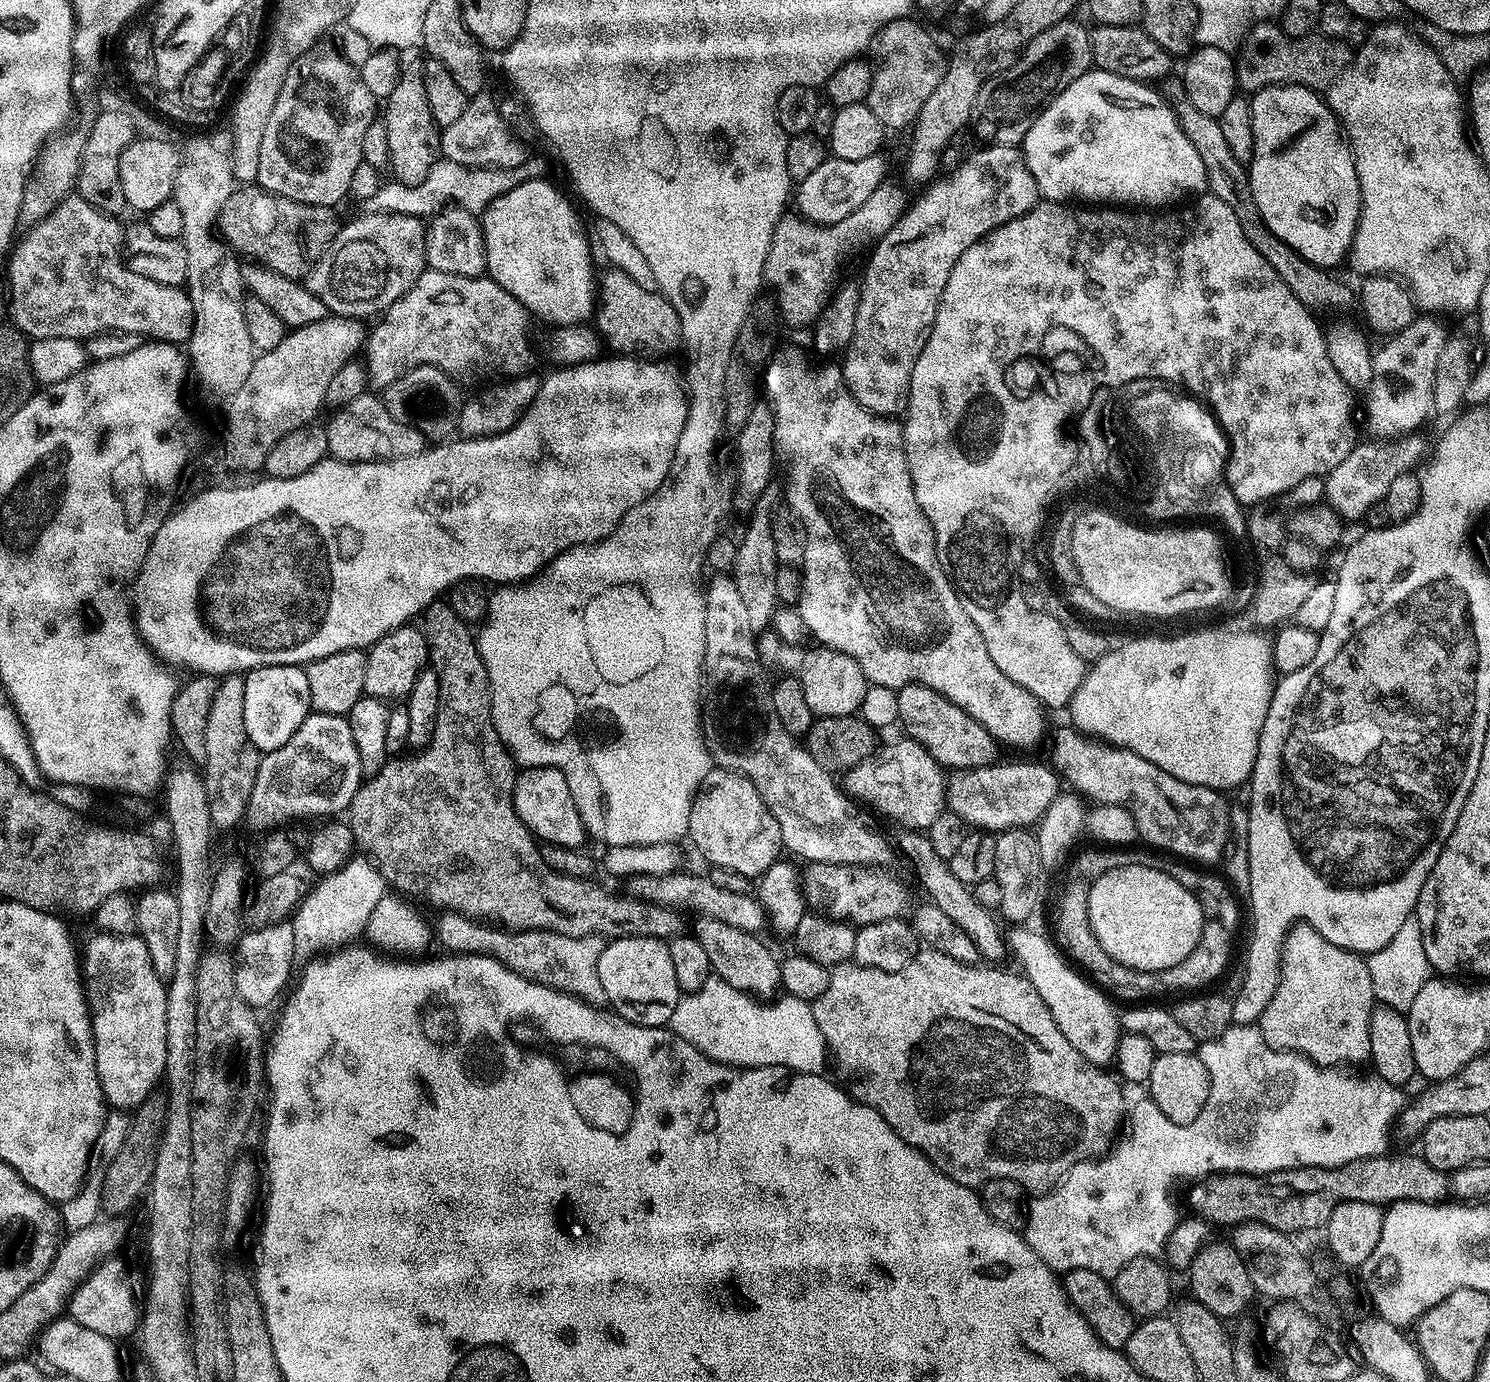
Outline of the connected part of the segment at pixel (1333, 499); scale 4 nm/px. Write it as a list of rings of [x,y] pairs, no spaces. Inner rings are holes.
[[[1409,434],[1395,438],[1371,438],[1357,443],[1346,459],[1340,462],[1324,480],[1324,493],[1327,503],[1345,521],[1351,522],[1364,518],[1383,501],[1384,495],[1390,490],[1394,478],[1398,474],[1406,474],[1415,469],[1420,459],[1425,459],[1424,451],[1428,444],[1420,434]]]

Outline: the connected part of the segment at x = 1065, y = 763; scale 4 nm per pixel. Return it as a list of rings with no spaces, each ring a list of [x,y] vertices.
[[[1071,726],[1060,728],[1052,740],[1051,767],[1065,785],[1073,788],[1073,793],[1081,792],[1086,799],[1092,800],[1093,805],[1108,804],[1122,807],[1129,812],[1136,823],[1139,839],[1145,845],[1153,844],[1164,854],[1171,854],[1176,858],[1183,858],[1197,865],[1212,864],[1216,859],[1225,855],[1230,843],[1230,808],[1224,805],[1224,800],[1215,788],[1198,786],[1190,782],[1182,782],[1182,778],[1174,778],[1174,774],[1166,774],[1166,770],[1158,770],[1154,762],[1146,762],[1138,754],[1125,748],[1117,748],[1114,744],[1105,744],[1083,732],[1076,731]]]

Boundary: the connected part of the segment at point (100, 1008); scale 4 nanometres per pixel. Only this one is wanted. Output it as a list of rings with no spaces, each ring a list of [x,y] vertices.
[[[95,934],[82,950],[82,983],[92,1017],[92,1041],[96,1047],[96,1069],[105,1101],[116,1110],[135,1110],[144,1099],[157,1091],[166,1066],[165,981],[155,973],[150,953],[140,936]]]

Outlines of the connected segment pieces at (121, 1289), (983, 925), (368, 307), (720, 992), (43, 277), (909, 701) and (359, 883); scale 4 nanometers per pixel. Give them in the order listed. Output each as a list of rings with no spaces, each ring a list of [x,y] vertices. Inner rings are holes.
[[[117,1258],[101,1260],[96,1269],[76,1287],[76,1293],[68,1302],[67,1315],[76,1320],[86,1330],[95,1330],[111,1340],[119,1341],[120,1336],[135,1333],[142,1323],[142,1300],[136,1297],[132,1276],[128,1268]]]
[[[904,830],[899,834],[901,835],[900,852],[908,859],[908,864],[912,867],[917,882],[924,887],[924,892],[928,895],[927,899],[934,906],[938,906],[938,910],[943,910],[952,921],[958,922],[958,926],[962,926],[962,930],[966,930],[966,934],[970,934],[970,938],[978,946],[981,957],[985,961],[1000,962],[996,960],[1006,956],[1006,942],[1002,937],[1002,932],[999,932],[992,922],[993,913],[989,909],[981,907],[975,900],[973,889],[969,885],[954,878],[948,862],[938,858],[938,853],[934,851],[934,846],[930,846],[927,835],[916,830]]]
[[[368,212],[348,225],[341,227],[320,259],[308,269],[306,273],[306,287],[310,294],[322,298],[322,302],[334,316],[350,316],[365,318],[364,316],[379,317],[387,310],[420,275],[426,271],[424,259],[424,234],[426,224],[418,216],[395,216],[385,212]]]
[[[710,978],[702,986],[702,990],[681,995],[678,1006],[674,1006],[674,1014],[670,1021],[670,1031],[678,1038],[690,1042],[702,1054],[720,1064],[729,1064],[732,1068],[791,1068],[793,1072],[823,1073],[828,1050],[824,1046],[822,1030],[818,1030],[818,1022],[814,1022],[814,1014],[809,1001],[799,1000],[793,996],[781,995],[781,1000],[761,1002],[756,996],[734,990],[726,981]]]
[[[78,194],[67,196],[58,206],[54,206],[54,210],[50,210],[50,214],[46,214],[41,220],[35,221],[31,225],[32,228],[24,237],[21,235],[15,241],[14,247],[11,249],[10,255],[7,257],[8,263],[8,316],[12,327],[23,332],[25,336],[32,340],[41,340],[42,338],[70,338],[71,340],[79,340],[87,342],[93,336],[103,336],[109,333],[138,334],[143,338],[147,338],[152,342],[163,342],[166,344],[183,345],[190,338],[192,327],[194,326],[194,306],[190,302],[187,291],[183,287],[175,288],[174,286],[162,286],[162,282],[146,278],[142,274],[135,272],[131,266],[126,263],[126,245],[124,243],[125,225],[114,216],[108,216],[102,210],[98,210],[94,206],[90,206],[90,202],[86,202]]]
[[[907,684],[898,689],[898,714],[900,715],[899,727],[904,727],[903,735],[909,740],[916,740],[940,763],[945,770],[971,770],[973,768],[985,768],[997,759],[994,752],[998,748],[980,723],[966,710],[954,706],[938,690],[930,690],[930,686],[921,684]],[[952,768],[952,769],[951,769]]]
[[[353,858],[336,872],[327,873],[317,880],[320,881],[317,882],[316,889],[300,900],[291,921],[294,946],[304,958],[313,957],[325,950],[335,950],[355,941],[352,939],[367,929],[370,914],[374,914],[374,906],[378,906],[380,899],[386,895],[382,874],[378,874],[373,864],[363,858]]]

